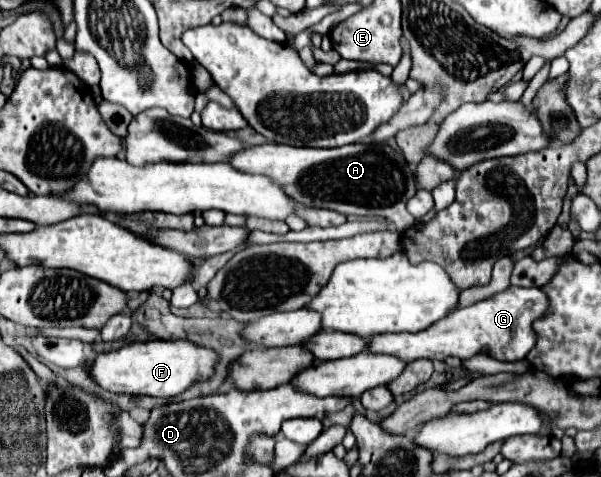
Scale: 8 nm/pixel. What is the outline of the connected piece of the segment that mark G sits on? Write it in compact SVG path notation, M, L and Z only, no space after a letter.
M509 287L503 293L497 293L485 301L479 301L471 307L463 307L453 311L447 319L435 323L427 331L419 333L395 333L395 335L377 335L371 339L371 353L389 353L405 361L415 359L447 359L459 357L467 361L475 355L489 355L497 361L521 361L535 347L537 335L533 329L533 321L549 315L549 297L537 289L525 287Z

